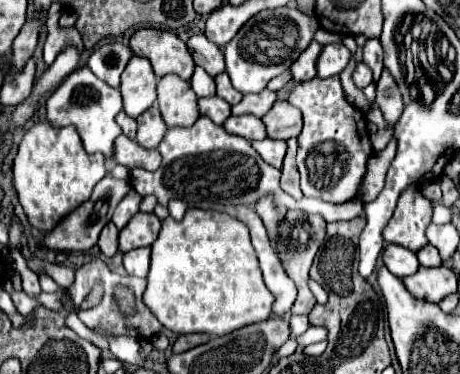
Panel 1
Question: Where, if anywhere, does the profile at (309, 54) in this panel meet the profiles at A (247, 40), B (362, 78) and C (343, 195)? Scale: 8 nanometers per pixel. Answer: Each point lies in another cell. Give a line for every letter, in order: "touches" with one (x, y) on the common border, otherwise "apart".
A: touches (301, 52)
B: apart
C: touches (307, 80)

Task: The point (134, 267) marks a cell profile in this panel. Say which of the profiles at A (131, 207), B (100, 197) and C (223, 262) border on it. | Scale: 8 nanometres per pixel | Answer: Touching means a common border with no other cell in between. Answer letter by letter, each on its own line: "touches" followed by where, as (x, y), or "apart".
A: apart
B: apart
C: touches (149, 261)

